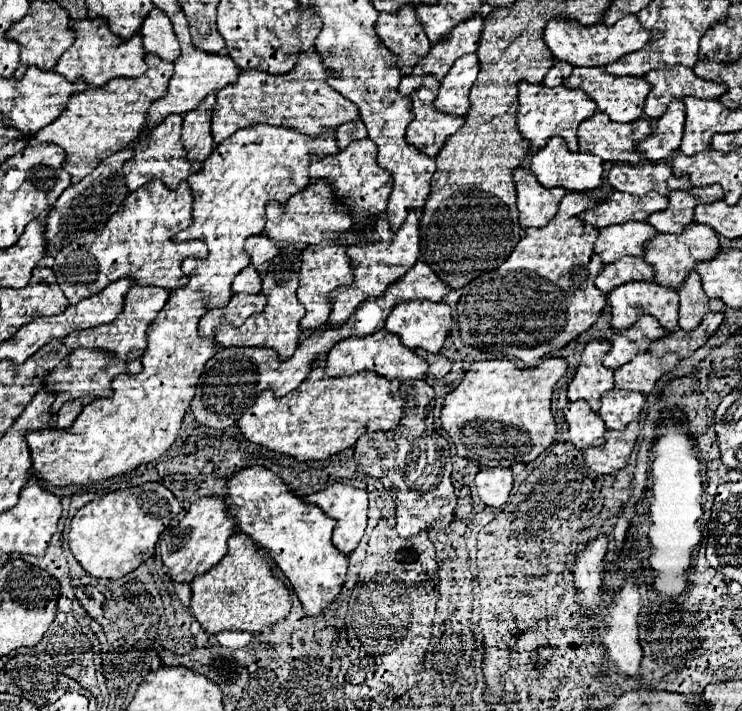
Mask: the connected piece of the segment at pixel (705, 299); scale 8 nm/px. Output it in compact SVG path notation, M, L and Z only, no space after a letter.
M689 272L687 280L683 282L683 288L679 288L677 292L681 298L679 326L683 330L693 330L707 312L725 310L725 304L721 300L711 300L709 296L705 296L705 292L701 288L701 278L697 272Z

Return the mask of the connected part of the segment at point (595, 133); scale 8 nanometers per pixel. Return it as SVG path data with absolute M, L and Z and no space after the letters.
M595 112L591 118L585 120L585 124L579 124L579 128L577 128L579 152L595 154L595 156L599 156L601 160L607 160L607 162L637 164L639 162L639 154L635 152L635 144L641 138L645 138L647 134L651 134L651 122L645 120L645 118L641 118L637 122L631 122L631 124L621 124L621 122L613 122L603 112Z

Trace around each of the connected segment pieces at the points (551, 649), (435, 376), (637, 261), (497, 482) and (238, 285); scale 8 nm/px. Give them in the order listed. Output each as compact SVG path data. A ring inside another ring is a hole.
M539 646L537 652L535 652L535 656L531 658L531 664L535 668L541 668L541 666L545 666L551 660L553 654L555 654L555 646Z
M419 350L419 354L425 358L425 362L429 366L427 380L439 380L439 378L443 378L451 370L451 362L445 356L429 354L429 352L423 352L423 350Z
M623 256L611 264L605 264L603 272L595 278L595 286L609 294L615 286L631 280L653 280L653 268L639 256Z
M483 468L475 476L475 486L485 506L501 506L513 486L513 474L509 468Z
M247 266L235 280L231 286L233 294L239 292L249 292L249 294L259 294L261 292L261 276L253 266Z

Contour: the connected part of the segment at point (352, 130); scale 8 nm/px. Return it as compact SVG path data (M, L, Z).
M359 118L353 120L353 122L341 124L341 126L337 128L337 144L339 144L341 150L343 150L349 142L361 140L361 138L367 138L367 130L365 130L365 126L363 126L363 122L361 122Z

